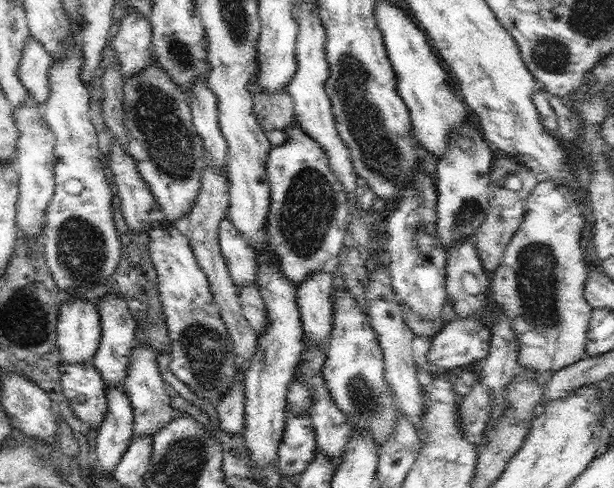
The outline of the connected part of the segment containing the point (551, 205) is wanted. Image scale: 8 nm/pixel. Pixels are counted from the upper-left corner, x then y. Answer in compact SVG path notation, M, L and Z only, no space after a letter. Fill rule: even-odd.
M539 179L537 186L526 198L526 213L519 230L505 249L501 263L490 272L490 300L507 314L511 328L520 342L518 369L529 368L533 374L552 375L565 366L585 358L588 324L592 307L584 298L588 265L583 259L581 245L587 225L583 208L571 189L557 179Z

